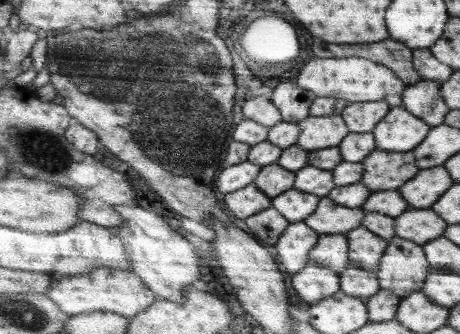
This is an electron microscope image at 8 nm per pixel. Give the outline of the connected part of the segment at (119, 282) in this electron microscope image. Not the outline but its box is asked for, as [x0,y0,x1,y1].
[47,269,158,318]

